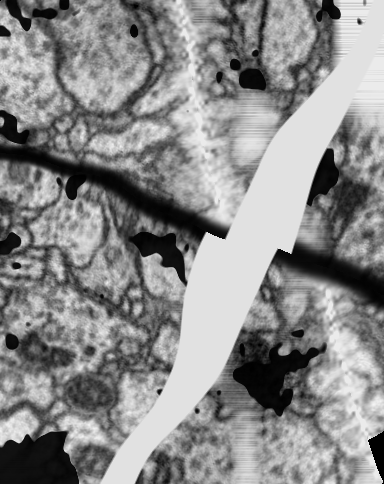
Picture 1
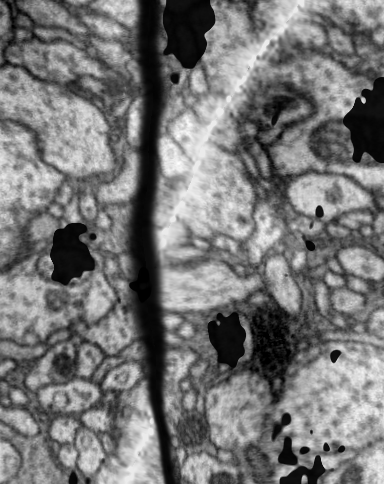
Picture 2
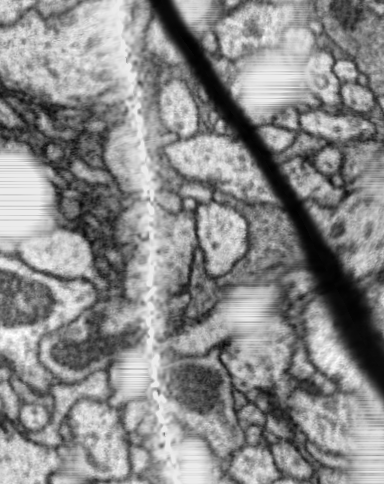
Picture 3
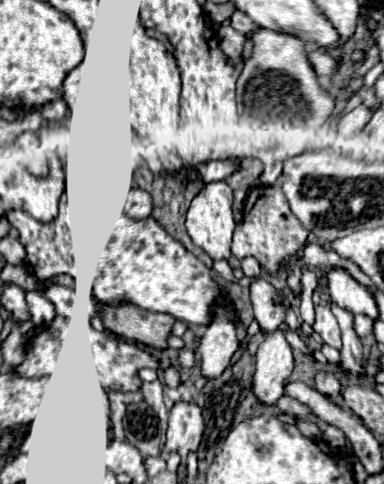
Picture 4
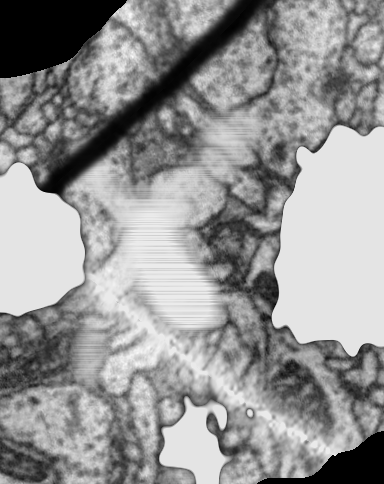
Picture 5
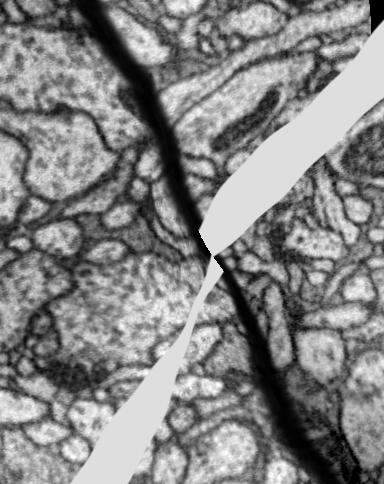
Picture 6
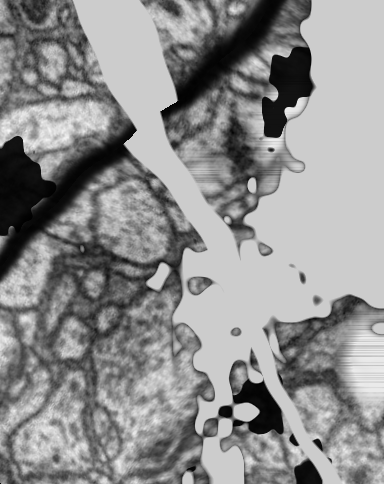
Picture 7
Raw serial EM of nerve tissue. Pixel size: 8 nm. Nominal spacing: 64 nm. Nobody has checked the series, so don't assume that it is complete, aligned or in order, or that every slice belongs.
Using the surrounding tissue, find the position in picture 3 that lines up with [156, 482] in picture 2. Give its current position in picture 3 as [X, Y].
[266, 6]

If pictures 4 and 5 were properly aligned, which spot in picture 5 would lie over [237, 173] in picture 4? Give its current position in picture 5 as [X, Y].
[241, 195]

